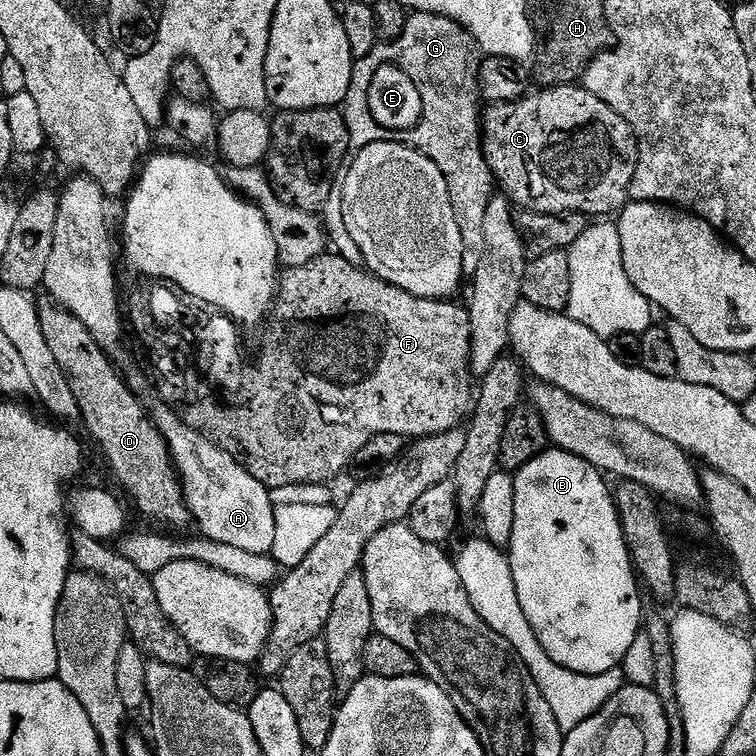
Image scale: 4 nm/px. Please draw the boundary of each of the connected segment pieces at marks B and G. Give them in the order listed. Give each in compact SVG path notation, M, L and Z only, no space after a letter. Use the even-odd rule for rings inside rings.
M546 450L538 458L526 462L526 466L522 466L514 475L516 477L514 482L514 534L510 545L510 559L518 602L522 602L526 622L530 622L530 626L534 630L538 642L542 642L546 654L550 654L550 658L554 658L554 662L566 666L566 670L574 670L578 674L600 675L621 667L624 664L623 660L628 656L628 651L636 644L636 635L641 635L646 609L644 609L643 602L640 601L642 588L638 583L638 573L632 562L632 553L628 549L628 542L624 537L624 527L620 524L620 511L616 509L614 492L610 484L608 488L607 482L609 483L609 481L606 479L605 473L599 472L590 462L569 452Z
M417 12L407 17L404 33L396 41L376 44L366 58L353 63L350 88L342 105L350 135L348 151L355 154L388 136L385 128L370 114L369 90L374 74L383 64L395 64L410 74L422 94L422 118L416 128L397 132L394 138L397 143L415 148L442 170L450 190L454 218L458 218L464 247L462 262L468 274L476 273L478 262L482 262L482 226L486 226L486 206L494 195L494 177L484 156L481 59L476 40L458 22L433 12Z

